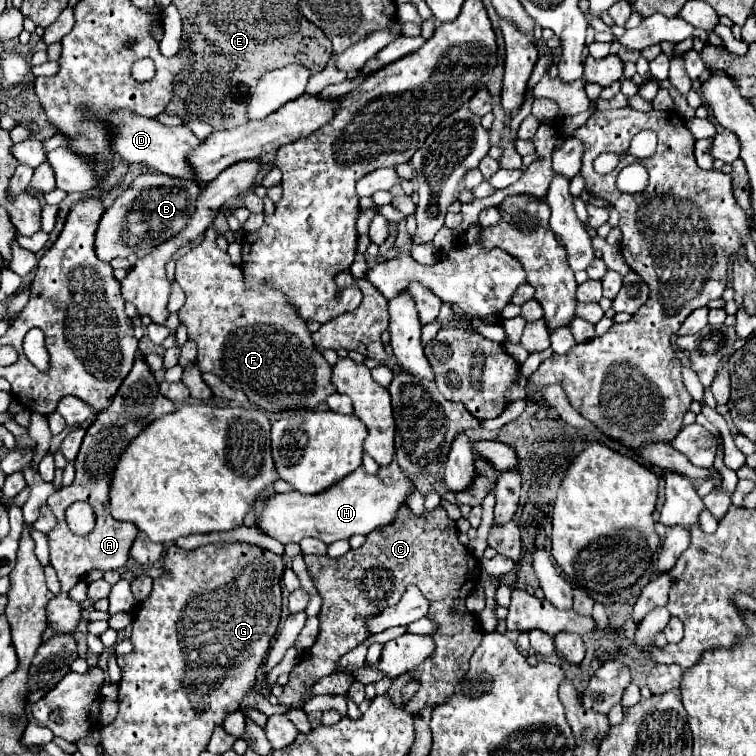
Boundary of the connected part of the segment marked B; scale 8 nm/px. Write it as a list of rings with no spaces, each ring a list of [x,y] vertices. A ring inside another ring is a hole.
[[[142,174],[130,188],[116,198],[116,202],[104,212],[96,232],[96,256],[102,262],[112,258],[126,258],[140,248],[160,246],[166,240],[178,236],[196,210],[196,198],[200,184],[190,180],[178,180],[164,174]]]

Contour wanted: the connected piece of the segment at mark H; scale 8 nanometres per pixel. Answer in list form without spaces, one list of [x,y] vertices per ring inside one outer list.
[[[396,460],[386,468],[380,468],[378,474],[368,474],[364,468],[358,468],[320,494],[310,496],[296,490],[286,494],[272,494],[266,502],[258,528],[282,544],[300,542],[306,536],[314,536],[326,544],[348,540],[356,534],[366,536],[376,528],[392,524],[396,512],[408,502],[414,490],[414,480],[400,470]]]

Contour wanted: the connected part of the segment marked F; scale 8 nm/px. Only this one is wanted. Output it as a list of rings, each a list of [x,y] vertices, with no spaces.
[[[208,228],[204,232],[204,240],[176,260],[176,282],[186,294],[186,302],[178,310],[178,316],[180,322],[184,322],[188,328],[188,338],[198,346],[198,368],[202,372],[212,372],[232,388],[246,392],[248,400],[260,410],[280,412],[316,408],[326,400],[326,396],[336,392],[336,388],[330,382],[332,368],[328,366],[324,356],[314,350],[306,322],[296,316],[282,292],[272,292],[272,288],[246,292],[242,270],[230,260],[228,252],[218,248],[216,236],[216,230]]]

